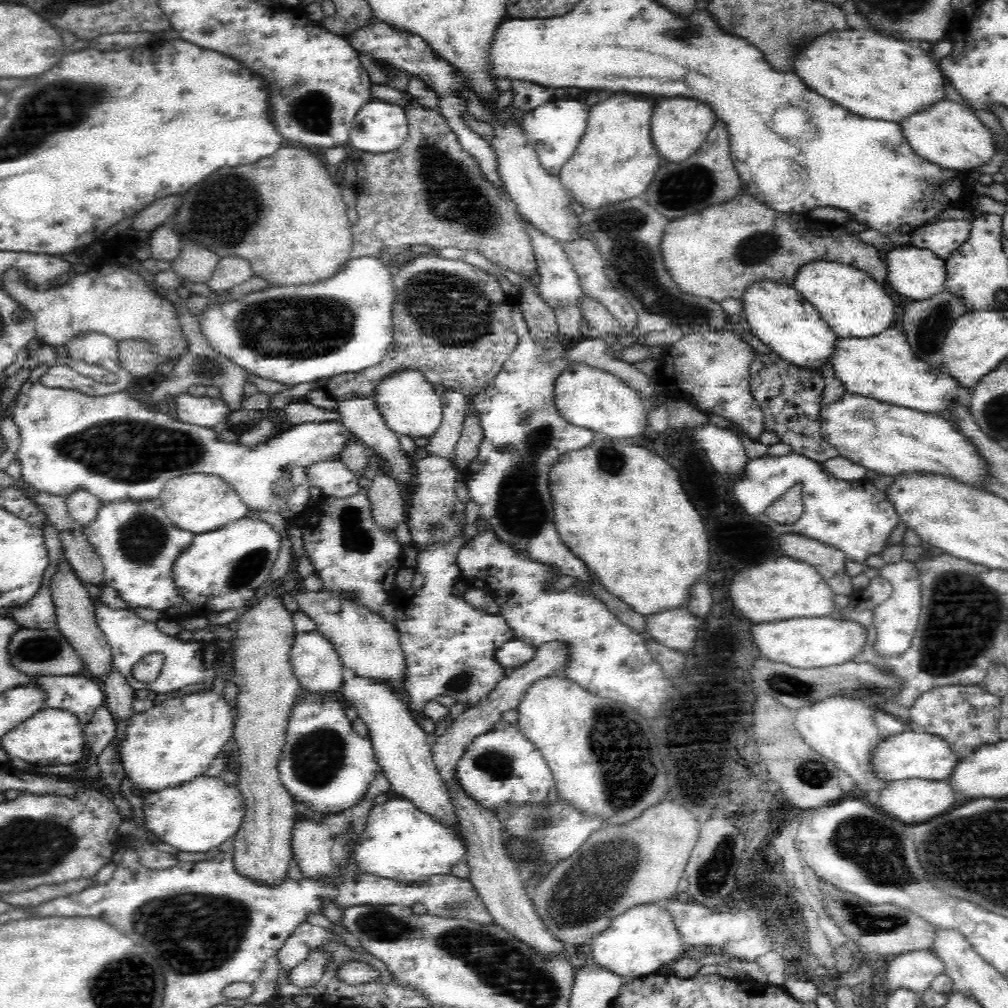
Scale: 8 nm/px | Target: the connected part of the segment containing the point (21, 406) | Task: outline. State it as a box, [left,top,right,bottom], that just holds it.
[14,350,352,520]

